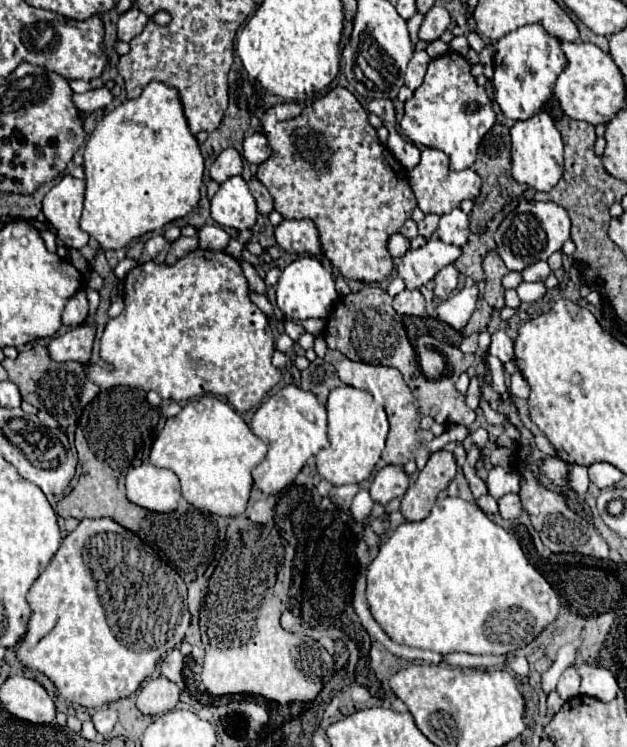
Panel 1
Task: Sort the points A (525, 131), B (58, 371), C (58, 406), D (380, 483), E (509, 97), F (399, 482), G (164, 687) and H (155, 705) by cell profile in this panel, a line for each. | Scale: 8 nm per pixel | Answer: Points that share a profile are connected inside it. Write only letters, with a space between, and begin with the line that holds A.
A
B C
D F
E
G H

